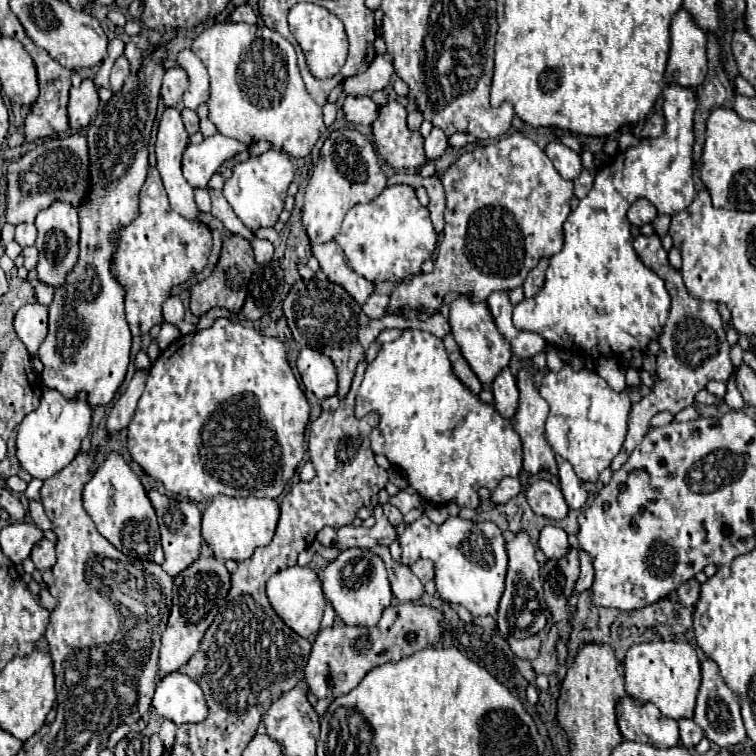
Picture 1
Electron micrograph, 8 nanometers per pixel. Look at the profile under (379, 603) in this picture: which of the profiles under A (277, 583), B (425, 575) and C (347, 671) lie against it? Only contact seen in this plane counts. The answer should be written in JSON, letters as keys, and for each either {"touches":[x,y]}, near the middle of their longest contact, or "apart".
{"A":{"touches":[322,590]},"B":"apart","C":{"touches":[369,626]}}

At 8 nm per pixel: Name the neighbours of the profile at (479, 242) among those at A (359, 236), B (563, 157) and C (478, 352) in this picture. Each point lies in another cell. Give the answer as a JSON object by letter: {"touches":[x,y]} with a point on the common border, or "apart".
{"A":{"touches":[409,277]},"B":{"touches":[555,167]},"C":{"touches":[471,296]}}

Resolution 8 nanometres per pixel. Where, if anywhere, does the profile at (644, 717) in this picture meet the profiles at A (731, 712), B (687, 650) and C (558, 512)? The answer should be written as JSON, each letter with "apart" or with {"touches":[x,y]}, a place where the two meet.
{"A":"apart","B":{"touches":[653,704]},"C":"apart"}

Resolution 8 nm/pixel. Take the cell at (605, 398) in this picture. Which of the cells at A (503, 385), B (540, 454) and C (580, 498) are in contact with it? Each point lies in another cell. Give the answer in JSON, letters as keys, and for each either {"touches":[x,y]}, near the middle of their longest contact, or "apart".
{"A":"apart","B":{"touches":[545,422]},"C":{"touches":[573,469]}}

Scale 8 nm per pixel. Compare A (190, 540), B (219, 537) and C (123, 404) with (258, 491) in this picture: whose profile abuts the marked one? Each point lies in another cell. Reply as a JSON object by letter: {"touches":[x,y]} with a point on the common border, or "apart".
{"A":{"touches":[178,496]},"B":{"touches":[240,496]},"C":{"touches":[138,400]}}

